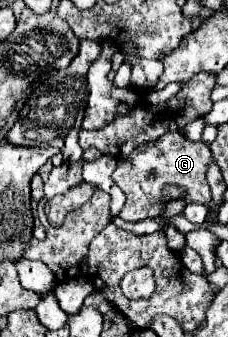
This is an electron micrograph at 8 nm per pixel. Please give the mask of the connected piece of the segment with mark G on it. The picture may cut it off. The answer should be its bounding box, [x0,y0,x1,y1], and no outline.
[112,134,212,222]

